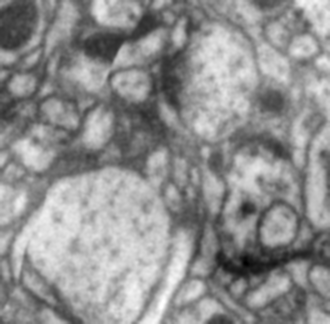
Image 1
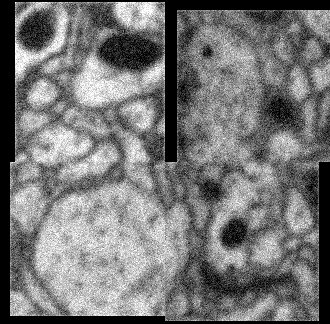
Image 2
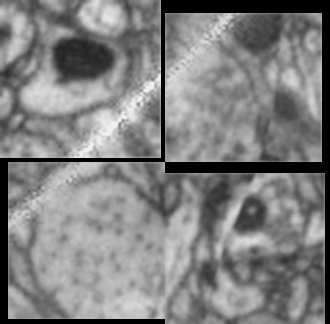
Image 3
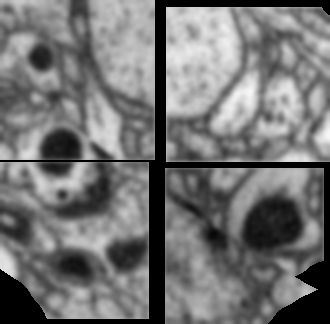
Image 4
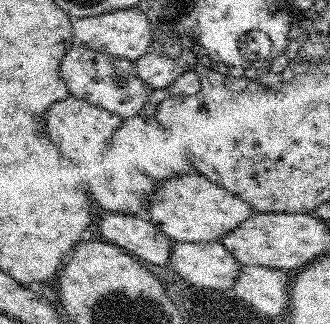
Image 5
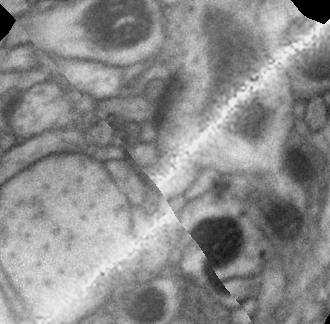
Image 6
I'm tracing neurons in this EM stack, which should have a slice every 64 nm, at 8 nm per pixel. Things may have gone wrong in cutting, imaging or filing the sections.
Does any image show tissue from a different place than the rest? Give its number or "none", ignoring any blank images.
5

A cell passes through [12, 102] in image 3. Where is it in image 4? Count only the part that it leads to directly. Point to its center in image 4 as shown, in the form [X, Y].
[324, 135]

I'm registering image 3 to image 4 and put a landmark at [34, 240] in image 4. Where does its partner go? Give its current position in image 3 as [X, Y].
[315, 150]

